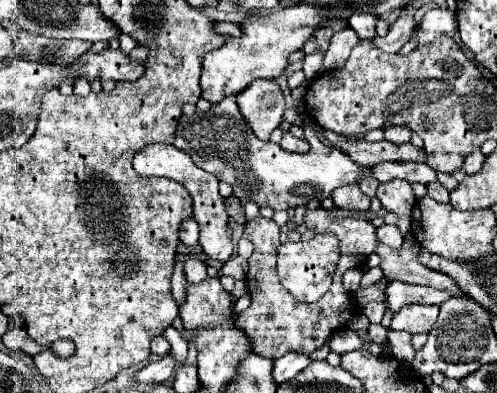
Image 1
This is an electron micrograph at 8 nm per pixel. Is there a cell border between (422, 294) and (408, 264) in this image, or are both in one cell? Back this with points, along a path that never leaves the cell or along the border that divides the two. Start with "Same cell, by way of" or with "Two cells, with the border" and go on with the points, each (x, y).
Two cells, with the border (390, 280), (399, 280), (415, 285), (428, 285), (437, 289), (448, 289), (452, 292), (452, 297)

